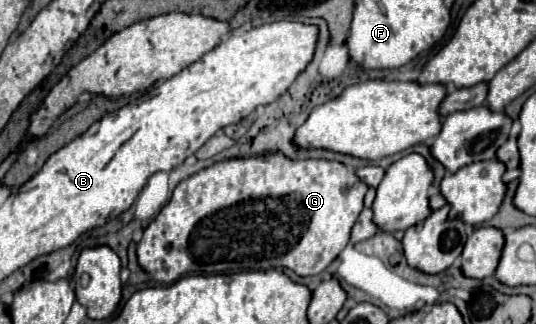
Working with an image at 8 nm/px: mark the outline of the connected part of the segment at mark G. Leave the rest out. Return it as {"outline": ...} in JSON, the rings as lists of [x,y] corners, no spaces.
{"outline":[[[272,153],[266,157],[250,157],[250,159],[230,159],[230,161],[220,161],[214,163],[208,169],[202,169],[198,173],[194,173],[192,177],[180,181],[176,185],[176,189],[172,191],[170,201],[160,209],[160,213],[154,217],[154,221],[144,229],[144,235],[138,243],[138,265],[150,273],[156,281],[160,283],[174,283],[178,277],[190,275],[190,273],[204,273],[204,275],[214,275],[214,273],[230,273],[230,271],[250,271],[250,269],[278,269],[278,267],[286,267],[292,269],[296,275],[300,277],[308,277],[308,275],[318,275],[322,273],[334,259],[336,255],[340,255],[340,251],[346,247],[348,239],[350,239],[350,229],[354,225],[354,221],[358,219],[360,211],[364,209],[362,201],[366,195],[368,187],[364,187],[364,183],[360,183],[360,179],[356,179],[356,175],[342,163],[338,161],[326,161],[326,159],[302,159],[302,161],[290,161],[286,159],[282,153]]]}

